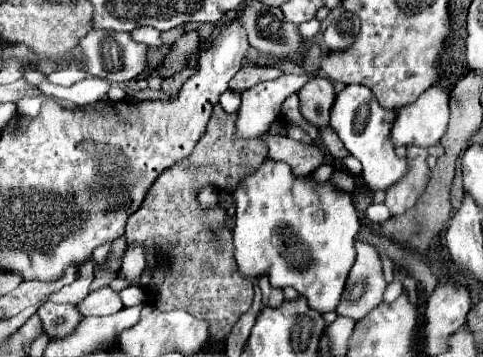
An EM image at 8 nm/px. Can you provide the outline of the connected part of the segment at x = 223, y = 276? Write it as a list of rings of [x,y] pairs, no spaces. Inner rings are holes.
[[[220,103],[214,105],[212,117],[208,121],[206,133],[202,135],[202,139],[198,141],[198,145],[194,147],[194,151],[182,159],[178,165],[166,169],[150,187],[144,203],[140,205],[138,211],[134,211],[128,219],[126,225],[126,239],[128,243],[140,241],[148,247],[148,241],[154,241],[156,251],[164,257],[168,271],[162,273],[152,273],[152,267],[158,269],[158,265],[148,265],[148,269],[142,273],[140,285],[146,291],[154,291],[154,305],[162,311],[172,311],[172,309],[184,309],[190,315],[198,317],[198,319],[206,319],[210,323],[210,339],[212,341],[222,341],[228,337],[230,329],[234,327],[234,323],[238,321],[238,317],[250,309],[252,299],[254,299],[254,283],[242,279],[242,275],[238,273],[236,267],[236,259],[234,259],[234,245],[232,245],[232,233],[224,227],[224,219],[226,219],[226,211],[220,207],[212,207],[212,209],[202,209],[198,205],[198,189],[200,189],[200,181],[198,181],[198,169],[204,169],[208,165],[214,165],[216,161],[220,161],[220,153],[238,153],[236,157],[242,157],[244,163],[250,167],[250,173],[257,169],[264,159],[267,158],[268,148],[266,141],[262,141],[260,137],[254,139],[238,139],[234,135],[234,127],[236,127],[236,113],[226,113]],[[150,273],[158,277],[158,281],[150,281]]]

